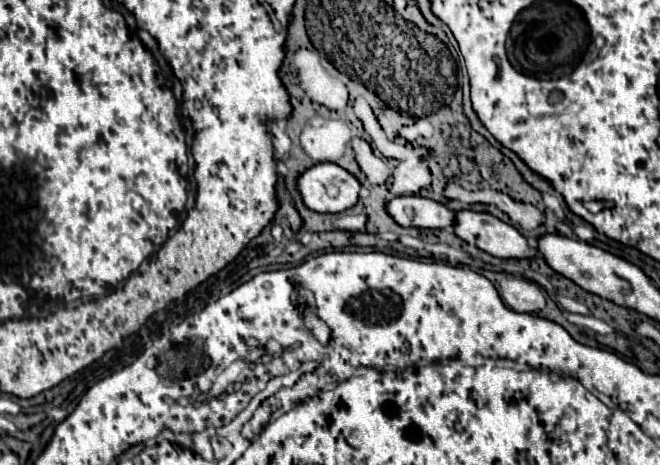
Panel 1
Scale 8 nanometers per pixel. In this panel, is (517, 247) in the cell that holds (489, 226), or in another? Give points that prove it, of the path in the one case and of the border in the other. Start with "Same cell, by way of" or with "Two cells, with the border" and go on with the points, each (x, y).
Same cell, by way of (500, 239)

